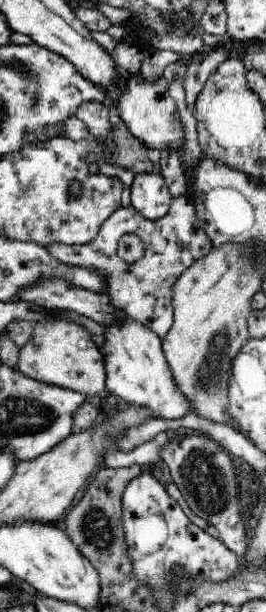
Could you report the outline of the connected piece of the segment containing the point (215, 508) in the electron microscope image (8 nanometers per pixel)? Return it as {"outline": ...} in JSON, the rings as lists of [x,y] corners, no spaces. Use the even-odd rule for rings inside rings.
{"outline":[[[204,434],[167,442],[160,456],[166,462],[173,484],[182,493],[190,510],[213,524],[220,531],[220,540],[240,557],[248,548],[248,538],[238,508],[239,484],[228,452],[226,447]]]}

